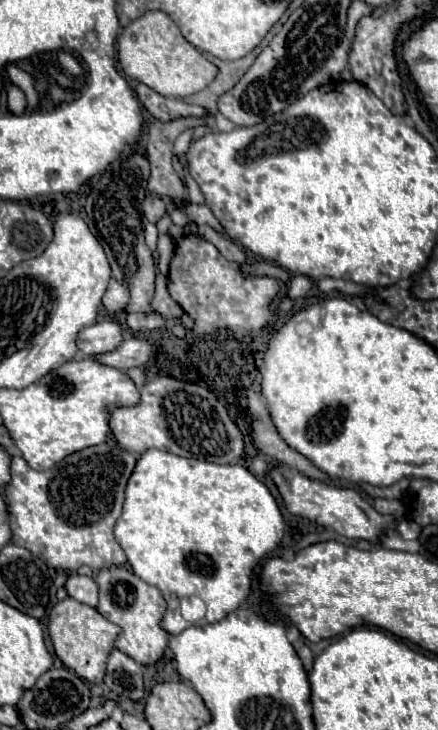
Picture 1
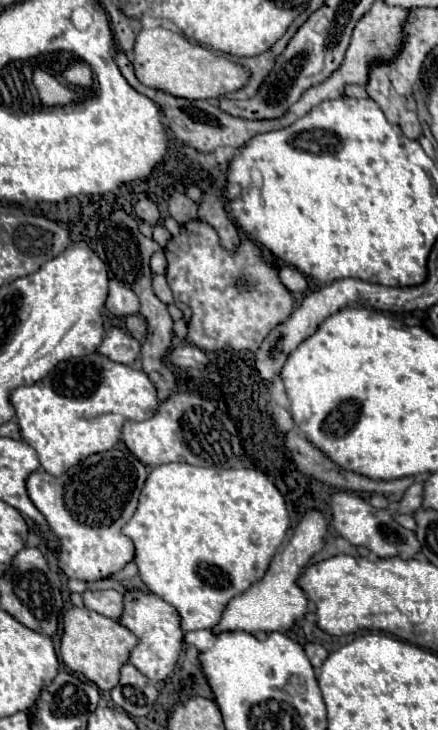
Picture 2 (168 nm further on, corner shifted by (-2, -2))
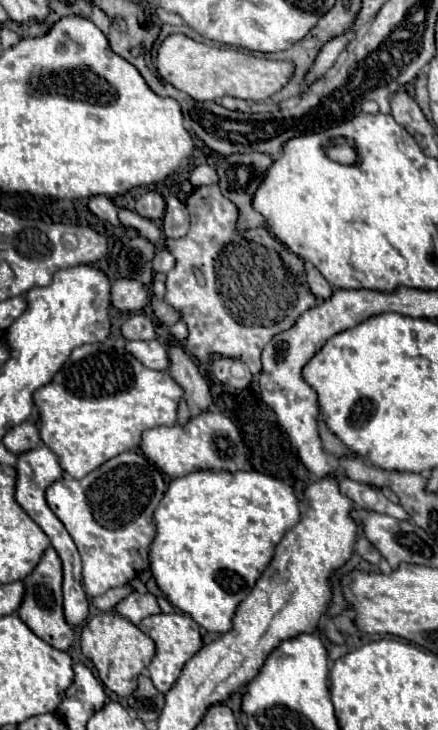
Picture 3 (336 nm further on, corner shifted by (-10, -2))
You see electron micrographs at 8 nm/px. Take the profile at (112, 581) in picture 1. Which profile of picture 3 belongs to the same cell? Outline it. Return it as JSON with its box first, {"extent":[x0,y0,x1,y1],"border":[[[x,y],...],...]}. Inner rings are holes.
{"extent":[139,614,203,692],"border":[[[159,614],[159,616],[149,616],[147,620],[143,620],[139,624],[139,628],[155,642],[157,652],[147,668],[147,676],[153,680],[155,688],[159,692],[169,692],[173,688],[173,684],[177,682],[183,666],[187,664],[187,660],[191,660],[203,646],[203,636],[201,636],[201,628],[199,624],[187,616],[187,614]]]}

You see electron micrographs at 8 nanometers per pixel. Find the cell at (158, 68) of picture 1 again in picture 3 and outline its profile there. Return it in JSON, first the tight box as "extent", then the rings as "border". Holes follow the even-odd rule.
{"extent":[157,34,295,102],"border":[[[171,34],[159,46],[157,54],[159,74],[175,88],[187,92],[199,102],[219,100],[223,96],[235,96],[251,102],[261,102],[279,92],[295,72],[293,62],[287,60],[267,60],[253,54],[237,52],[233,48],[217,48],[195,42],[185,34]]]}

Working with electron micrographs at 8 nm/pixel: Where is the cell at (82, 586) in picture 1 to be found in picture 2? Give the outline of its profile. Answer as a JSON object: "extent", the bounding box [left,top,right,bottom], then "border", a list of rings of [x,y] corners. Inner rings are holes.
{"extent":[83,590,123,620],"border":[[[85,590],[83,602],[89,610],[95,610],[103,616],[113,618],[113,620],[117,620],[123,612],[121,594],[117,590]]]}

